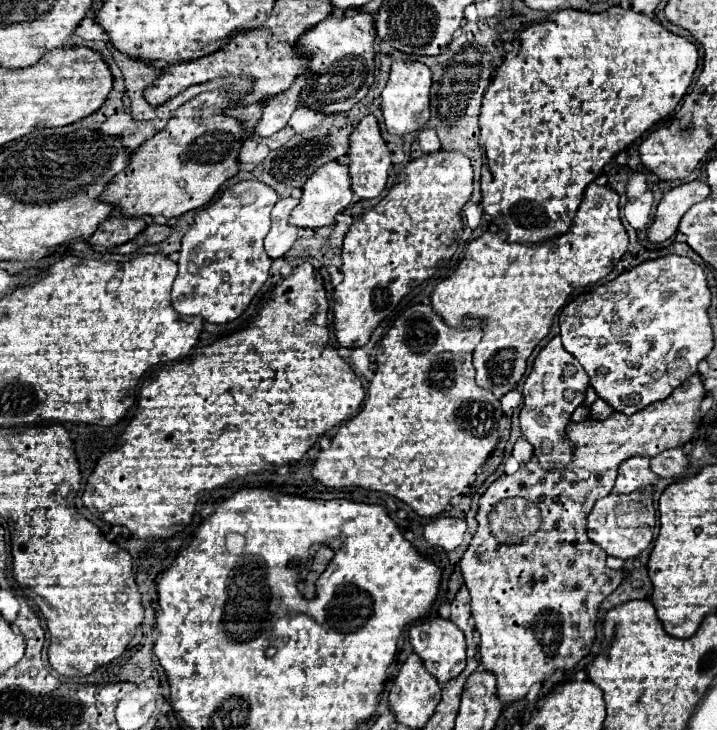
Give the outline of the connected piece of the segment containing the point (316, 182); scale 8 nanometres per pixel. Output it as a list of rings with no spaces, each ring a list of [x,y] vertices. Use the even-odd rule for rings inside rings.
[[[328,162],[328,164],[320,166],[320,168],[308,178],[308,182],[306,182],[304,188],[302,188],[300,204],[292,210],[288,222],[290,222],[292,226],[312,228],[312,230],[318,230],[318,228],[322,228],[322,226],[334,224],[336,214],[342,212],[342,210],[350,204],[352,194],[354,194],[354,192],[352,192],[352,188],[350,188],[350,172],[348,172],[348,166],[338,164],[338,162]]]

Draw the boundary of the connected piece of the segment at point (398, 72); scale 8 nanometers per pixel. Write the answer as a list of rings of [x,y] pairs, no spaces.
[[[394,62],[386,88],[382,90],[382,112],[386,130],[394,136],[406,136],[424,128],[430,118],[430,86],[432,72],[422,62]]]

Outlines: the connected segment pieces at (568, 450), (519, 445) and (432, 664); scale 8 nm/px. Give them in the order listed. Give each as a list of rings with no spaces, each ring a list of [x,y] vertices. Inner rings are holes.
[[[554,336],[538,352],[532,372],[522,386],[524,404],[520,408],[520,428],[522,436],[534,446],[534,458],[538,460],[540,468],[550,472],[560,466],[564,468],[574,460],[574,444],[566,436],[566,426],[570,424],[572,412],[584,402],[588,386],[590,378],[582,364],[564,350],[560,336]]]
[[[520,438],[520,440],[516,442],[516,446],[514,446],[512,456],[518,460],[518,464],[520,464],[520,466],[524,466],[524,464],[532,458],[532,446],[530,446],[524,438]]]
[[[436,618],[432,622],[414,624],[410,628],[410,642],[412,642],[414,652],[422,658],[426,670],[440,684],[446,684],[448,680],[456,678],[464,670],[464,666],[466,666],[466,642],[464,642],[464,634],[462,634],[462,630],[452,620]]]

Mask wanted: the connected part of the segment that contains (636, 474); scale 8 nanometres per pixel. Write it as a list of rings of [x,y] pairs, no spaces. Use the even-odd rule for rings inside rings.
[[[636,456],[628,458],[618,468],[618,478],[612,488],[612,494],[630,494],[634,490],[654,486],[660,478],[650,470],[650,458],[648,456]]]

